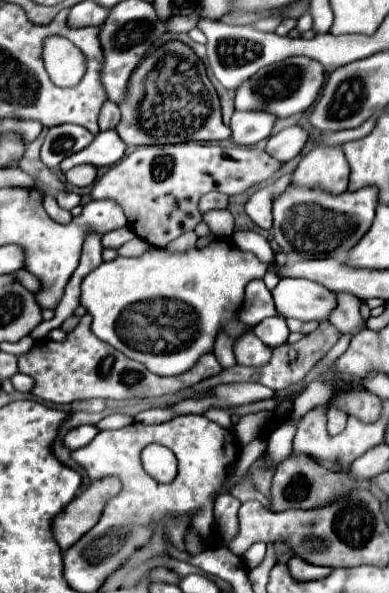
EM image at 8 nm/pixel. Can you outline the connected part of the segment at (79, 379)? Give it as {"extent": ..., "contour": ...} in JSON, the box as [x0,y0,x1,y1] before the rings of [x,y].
{"extent":[19,314,221,404],"contour":[[[85,314],[75,330],[67,334],[63,342],[53,340],[37,340],[33,348],[19,356],[19,372],[35,378],[35,386],[31,394],[41,402],[51,404],[71,404],[75,400],[91,400],[91,398],[111,398],[111,400],[133,400],[133,398],[159,398],[165,394],[177,394],[197,382],[219,374],[221,366],[213,354],[205,354],[187,374],[179,376],[157,376],[151,374],[141,362],[135,362],[105,344],[91,332],[91,316]]]}

